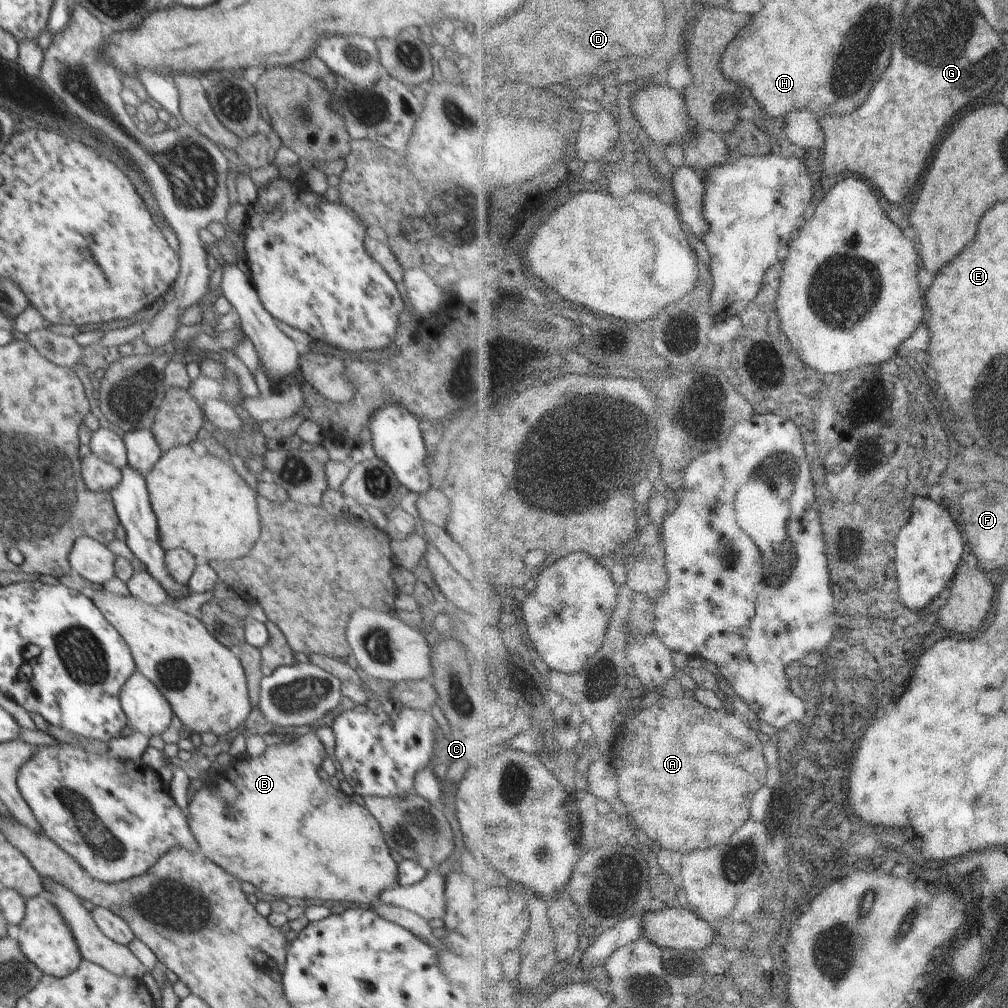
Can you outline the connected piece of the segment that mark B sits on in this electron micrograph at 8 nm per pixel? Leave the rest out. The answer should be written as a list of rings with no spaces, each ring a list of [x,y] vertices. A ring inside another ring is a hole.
[[[314,732],[304,734],[299,738],[295,738],[292,742],[282,742],[276,746],[267,746],[266,752],[261,757],[250,757],[231,759],[228,762],[228,768],[222,768],[222,772],[213,778],[212,781],[206,780],[203,788],[200,788],[194,794],[194,798],[189,802],[187,814],[187,822],[198,842],[200,853],[220,866],[226,873],[233,875],[241,883],[249,882],[264,893],[264,896],[273,896],[274,898],[282,898],[285,902],[294,903],[301,900],[320,900],[320,904],[370,904],[372,908],[381,905],[380,896],[382,893],[397,886],[397,870],[396,864],[390,854],[390,849],[386,845],[385,837],[379,823],[374,816],[356,800],[350,800],[350,797],[341,792],[340,789],[334,788],[330,782],[322,780],[318,776],[318,768],[321,763],[328,757],[327,749],[318,739]]]

